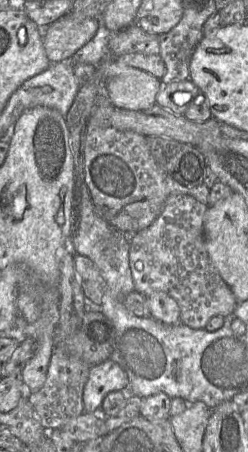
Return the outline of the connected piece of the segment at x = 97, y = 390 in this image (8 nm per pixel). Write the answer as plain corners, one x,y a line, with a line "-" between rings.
108,359
90,367
83,389
84,413
100,413
104,397
113,391
127,391
129,380
124,370

